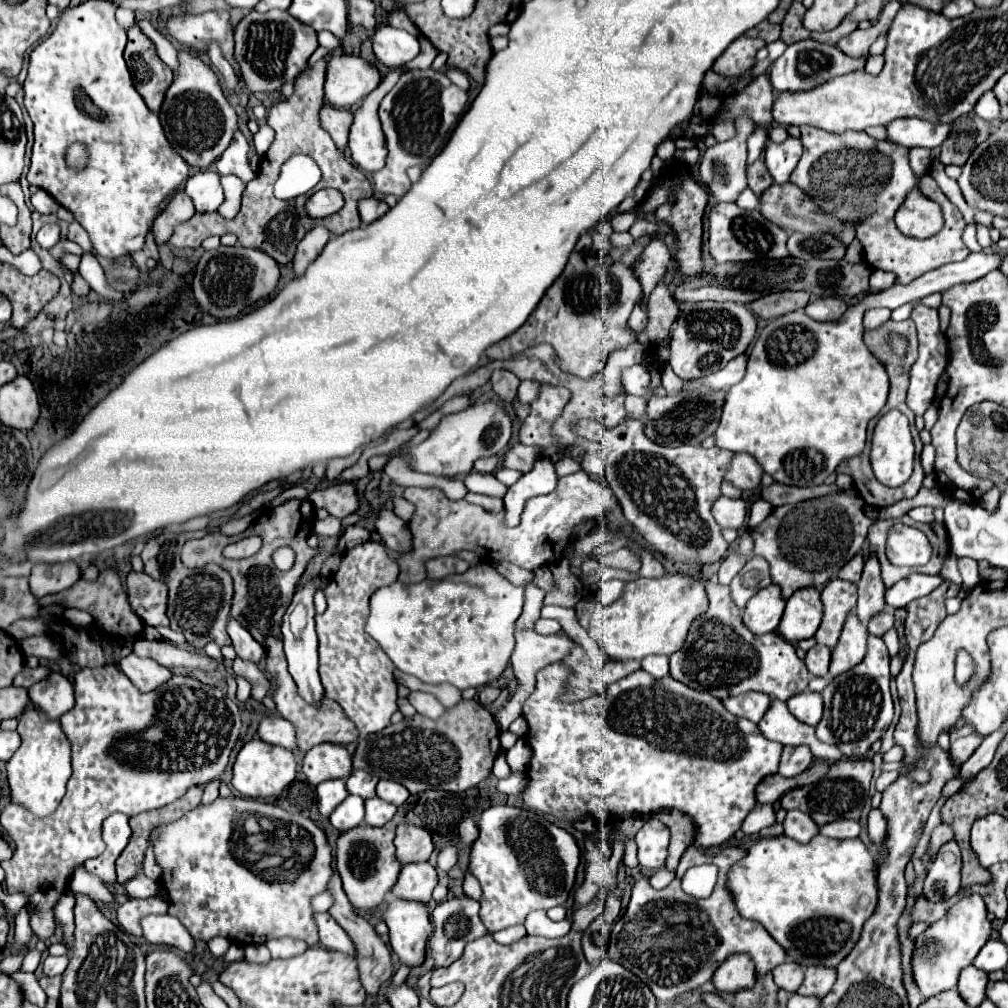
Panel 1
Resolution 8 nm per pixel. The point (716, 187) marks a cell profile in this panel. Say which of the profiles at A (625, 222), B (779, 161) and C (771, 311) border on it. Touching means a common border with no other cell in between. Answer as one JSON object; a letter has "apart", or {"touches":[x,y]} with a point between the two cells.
{"A":"apart","B":"apart","C":"apart"}

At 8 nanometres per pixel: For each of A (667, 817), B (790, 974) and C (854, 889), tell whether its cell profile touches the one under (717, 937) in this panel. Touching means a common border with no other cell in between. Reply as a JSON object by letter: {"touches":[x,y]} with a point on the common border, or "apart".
{"A":{"touches":[682,855]},"B":{"touches":[777,965]},"C":{"touches":[751,918]}}

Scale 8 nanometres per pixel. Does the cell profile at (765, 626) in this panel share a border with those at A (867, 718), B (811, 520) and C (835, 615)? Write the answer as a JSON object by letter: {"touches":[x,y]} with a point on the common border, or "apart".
{"A":"apart","B":{"touches":[780,590]},"C":"apart"}

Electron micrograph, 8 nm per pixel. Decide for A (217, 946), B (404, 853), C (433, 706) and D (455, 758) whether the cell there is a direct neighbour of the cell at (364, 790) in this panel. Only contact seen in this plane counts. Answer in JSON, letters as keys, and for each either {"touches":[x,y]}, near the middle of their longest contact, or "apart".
{"A":"apart","B":"apart","C":"apart","D":{"touches":[367,771]}}

